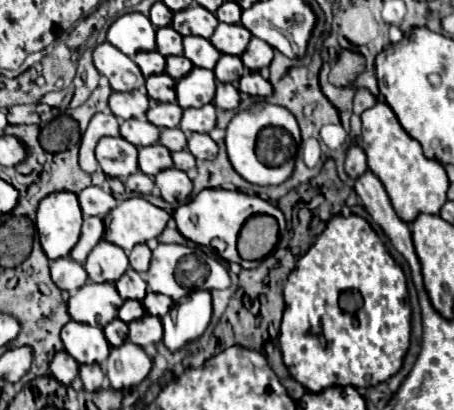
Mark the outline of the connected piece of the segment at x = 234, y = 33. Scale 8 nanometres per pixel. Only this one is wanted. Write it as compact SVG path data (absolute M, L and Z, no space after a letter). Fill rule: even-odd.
M219 24L215 34L211 36L211 44L223 52L223 54L233 54L241 56L251 40L251 32L241 26L241 24Z

